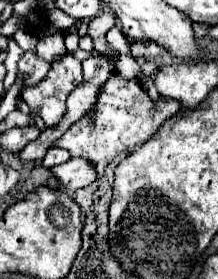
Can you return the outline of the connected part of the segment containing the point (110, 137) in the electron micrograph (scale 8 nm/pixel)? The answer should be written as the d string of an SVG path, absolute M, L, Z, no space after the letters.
M112 74L106 80L106 84L100 92L100 98L92 110L94 128L88 126L88 118L78 120L56 140L56 146L68 150L70 156L74 156L74 158L80 156L80 158L92 160L92 166L96 168L96 174L100 178L100 174L104 174L106 166L114 158L118 158L124 152L134 150L140 144L144 144L146 140L150 140L160 130L160 126L168 118L172 118L176 112L180 112L178 102L168 100L168 98L160 98L158 104L152 104L150 98L146 96L144 88L136 80L124 80L116 74Z

